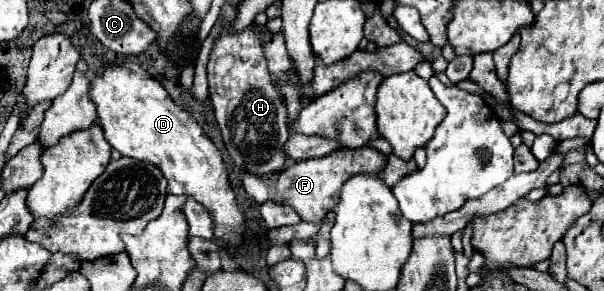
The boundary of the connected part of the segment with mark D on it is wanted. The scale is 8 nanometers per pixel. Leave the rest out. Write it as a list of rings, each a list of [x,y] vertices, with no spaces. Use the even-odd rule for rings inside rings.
[[[119,62],[103,68],[103,72],[91,80],[89,96],[97,104],[99,124],[111,148],[121,156],[157,164],[169,182],[169,192],[193,196],[199,204],[211,210],[217,224],[215,238],[225,240],[229,246],[241,242],[245,218],[229,188],[221,152],[193,116],[179,108],[157,80],[153,80],[139,64],[131,64],[129,70],[127,64]]]

